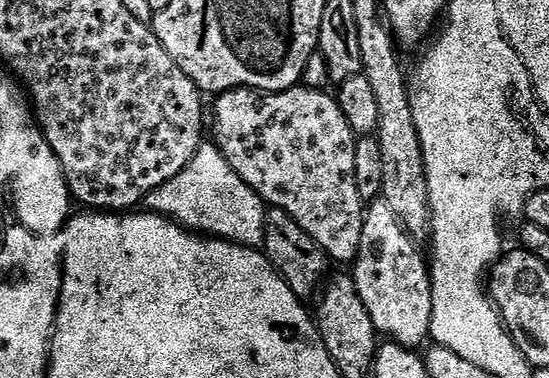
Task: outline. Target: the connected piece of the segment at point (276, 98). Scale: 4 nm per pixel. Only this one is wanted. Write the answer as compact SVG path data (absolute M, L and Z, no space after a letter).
M298 86L289 88L285 92L258 92L256 88L232 88L230 92L220 93L214 100L217 101L214 102L213 108L211 104L211 124L213 120L213 128L217 134L215 143L217 149L223 154L223 158L227 158L231 170L235 170L235 174L239 174L239 178L243 178L243 182L247 182L251 190L258 192L266 205L291 214L291 218L295 218L295 222L299 222L299 226L303 226L303 230L307 230L307 234L315 238L315 242L324 250L330 261L352 262L356 260L363 238L366 210L366 205L359 198L359 186L355 186L355 146L358 137L354 136L351 126L347 126L347 118L343 118L343 110L339 110L336 99L328 91L320 88Z

